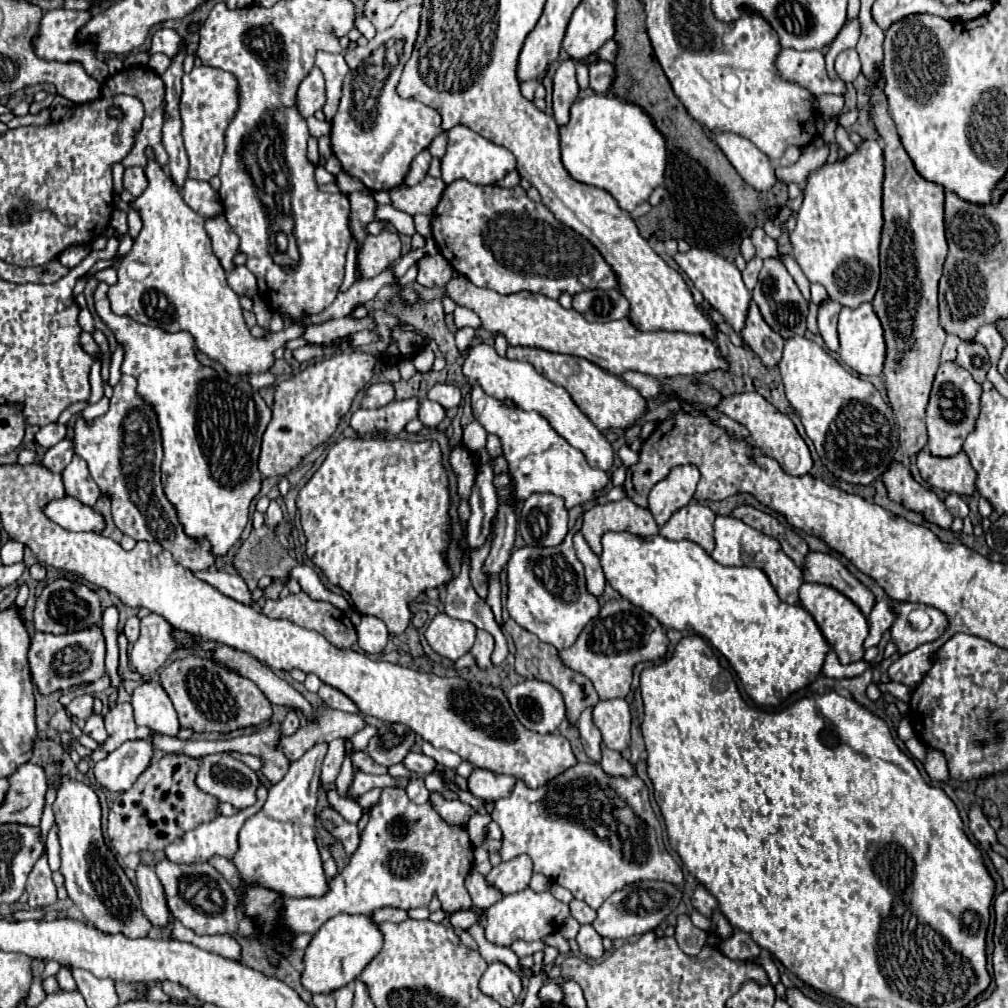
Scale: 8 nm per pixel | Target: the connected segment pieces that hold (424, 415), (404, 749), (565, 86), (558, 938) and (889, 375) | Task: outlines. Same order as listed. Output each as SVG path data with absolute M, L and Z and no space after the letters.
M430 399L420 401L420 413L418 419L422 421L424 427L438 427L446 417L446 409L440 403L434 403Z
M366 717L366 721L378 727L378 733L370 739L366 753L384 767L402 763L416 743L416 733L412 733L412 729L408 729L406 725L380 721L376 717Z
M560 65L554 73L554 119L558 125L568 123L568 113L578 97L574 65Z
M558 931L552 933L552 935L548 935L548 937L544 939L544 943L550 945L550 947L556 947L556 949L558 949L560 953L564 953L564 955L570 951L570 949L568 949L568 941L566 941Z
M882 81L870 93L870 107L876 131L884 141L886 159L884 231L880 243L882 275L872 307L884 329L886 361L882 375L888 403L900 429L900 449L906 457L914 457L928 443L924 411L946 339L946 331L938 323L938 281L948 251L944 237L944 189L916 173L888 115Z

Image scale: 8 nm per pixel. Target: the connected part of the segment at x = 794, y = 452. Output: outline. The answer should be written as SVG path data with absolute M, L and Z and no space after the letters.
M740 393L740 395L724 397L720 401L718 409L722 413L726 413L730 419L742 423L750 431L752 445L758 447L764 455L776 459L786 473L796 475L796 477L802 477L802 475L810 473L812 457L810 457L810 451L808 451L808 445L804 443L804 439L796 431L796 425L792 423L792 419L788 415L780 413L772 403L768 403L760 393Z

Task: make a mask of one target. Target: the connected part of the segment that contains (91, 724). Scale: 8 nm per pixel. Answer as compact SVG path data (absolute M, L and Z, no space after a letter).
M90 715L88 719L86 719L86 725L84 725L84 729L82 729L86 735L90 735L98 745L104 745L104 741L106 741L106 737L108 737L108 733L106 733L106 729L104 729L104 719L100 717L100 715Z

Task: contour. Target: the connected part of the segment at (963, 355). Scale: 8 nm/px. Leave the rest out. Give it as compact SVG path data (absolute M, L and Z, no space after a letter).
M962 341L958 345L958 357L956 363L966 369L976 383L984 383L986 381L986 373L990 369L990 359L986 349L980 343L970 343L970 341Z

